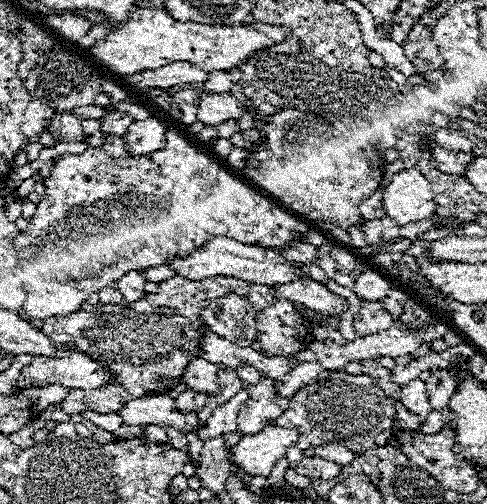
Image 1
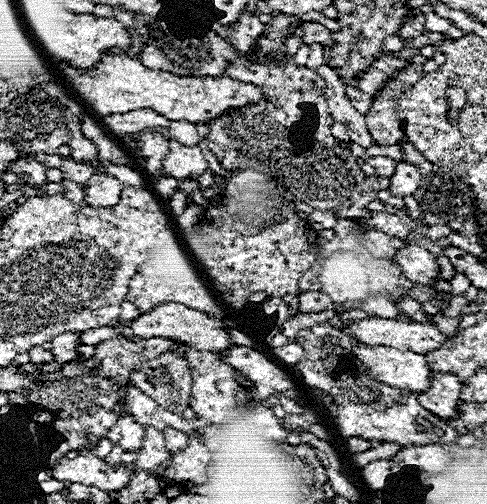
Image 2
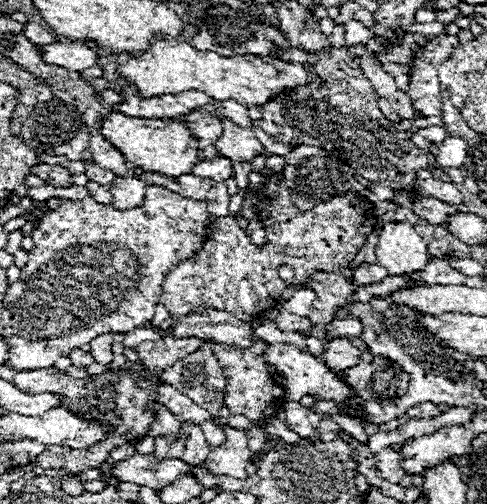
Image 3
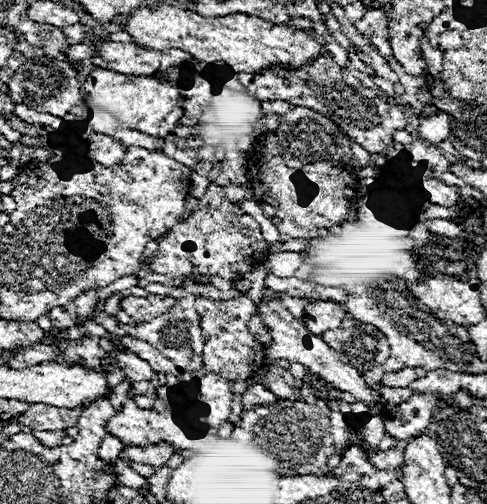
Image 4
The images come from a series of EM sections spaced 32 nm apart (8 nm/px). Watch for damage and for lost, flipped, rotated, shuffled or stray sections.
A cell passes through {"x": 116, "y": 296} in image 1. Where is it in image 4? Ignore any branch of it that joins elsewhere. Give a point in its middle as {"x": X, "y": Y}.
{"x": 60, "y": 319}

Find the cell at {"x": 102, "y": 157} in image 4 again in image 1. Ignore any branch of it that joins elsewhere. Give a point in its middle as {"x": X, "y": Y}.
{"x": 143, "y": 136}

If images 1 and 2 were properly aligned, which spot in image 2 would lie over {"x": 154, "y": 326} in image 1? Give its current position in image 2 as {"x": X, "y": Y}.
{"x": 84, "y": 387}

